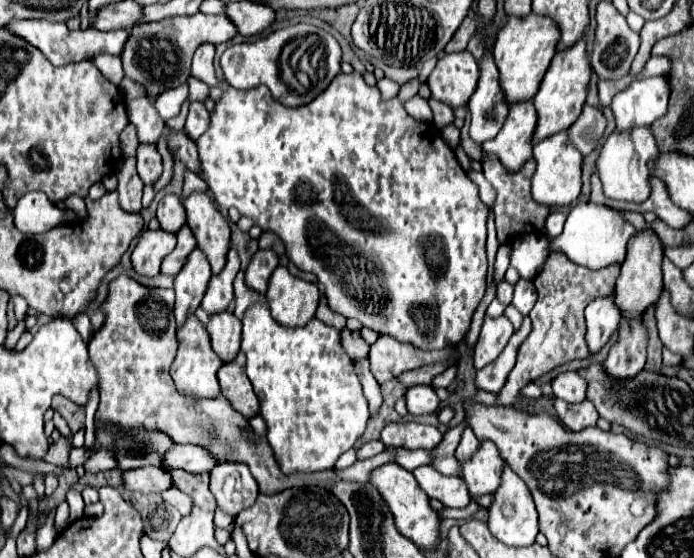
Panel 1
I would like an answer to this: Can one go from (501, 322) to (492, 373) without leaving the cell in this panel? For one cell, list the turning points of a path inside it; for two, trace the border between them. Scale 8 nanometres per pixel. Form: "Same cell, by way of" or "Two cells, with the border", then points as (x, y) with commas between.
Two cells, with the border (477, 370), (482, 369), (482, 367), (498, 358), (498, 355), (508, 344), (510, 337), (515, 333), (515, 330)

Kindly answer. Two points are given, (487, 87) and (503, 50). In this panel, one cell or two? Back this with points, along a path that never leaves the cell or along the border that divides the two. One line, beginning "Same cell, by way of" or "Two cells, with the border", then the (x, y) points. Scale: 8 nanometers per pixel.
Two cells, with the border (490, 52), (492, 54), (494, 63), (498, 68), (499, 82), (504, 99), (507, 101), (507, 104), (509, 105)

